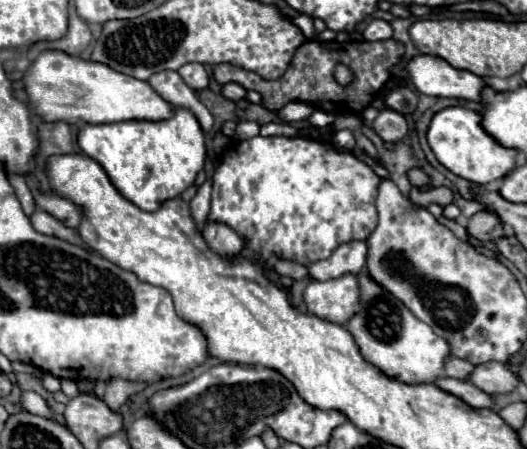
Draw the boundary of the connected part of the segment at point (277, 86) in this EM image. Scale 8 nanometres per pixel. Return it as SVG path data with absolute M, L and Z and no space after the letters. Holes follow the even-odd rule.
M393 38L381 40L381 42L367 42L367 40L347 40L347 42L317 42L307 40L303 42L287 66L285 74L279 80L265 80L255 72L247 72L243 68L229 68L229 66L215 66L213 76L219 84L225 82L237 82L245 90L255 90L261 94L261 106L275 112L287 106L289 102L305 102L313 108L333 112L333 114L353 114L359 116L363 110L373 102L377 92L385 86L385 82L391 80L393 68L401 62L405 54L405 46ZM337 64L347 64L353 74L355 82L351 86L339 86L333 78L333 70Z

